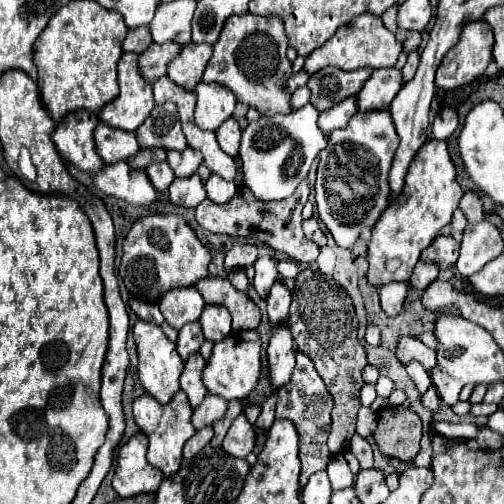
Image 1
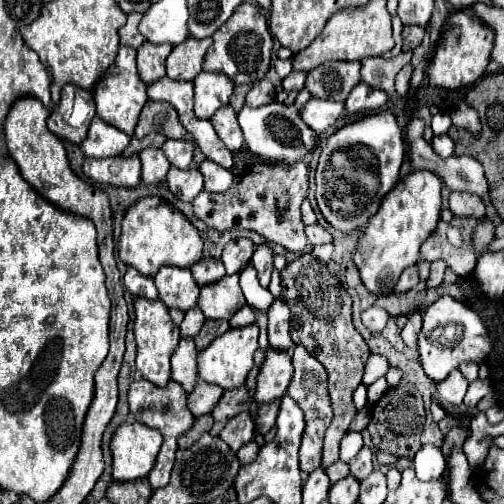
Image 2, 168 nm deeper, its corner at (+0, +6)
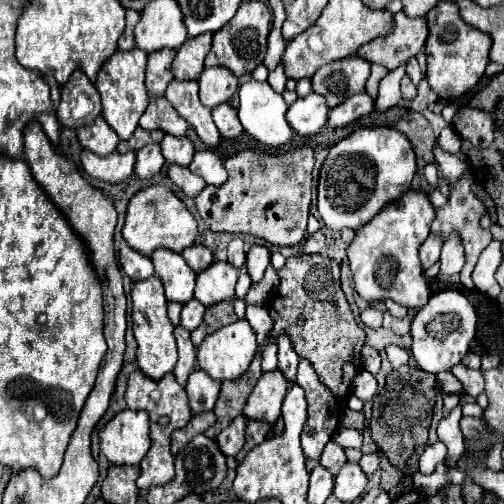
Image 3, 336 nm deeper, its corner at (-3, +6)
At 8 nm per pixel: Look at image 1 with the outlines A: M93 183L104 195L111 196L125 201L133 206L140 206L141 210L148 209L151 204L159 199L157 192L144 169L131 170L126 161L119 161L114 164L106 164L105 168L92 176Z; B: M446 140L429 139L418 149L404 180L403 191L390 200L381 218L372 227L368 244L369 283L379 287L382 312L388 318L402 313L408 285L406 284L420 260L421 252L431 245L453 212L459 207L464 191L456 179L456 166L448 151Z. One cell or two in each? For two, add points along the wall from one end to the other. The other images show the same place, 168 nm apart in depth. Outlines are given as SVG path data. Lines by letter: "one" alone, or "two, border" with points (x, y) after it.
A: one
B: two, border (406, 282), (392, 281), (379, 287)

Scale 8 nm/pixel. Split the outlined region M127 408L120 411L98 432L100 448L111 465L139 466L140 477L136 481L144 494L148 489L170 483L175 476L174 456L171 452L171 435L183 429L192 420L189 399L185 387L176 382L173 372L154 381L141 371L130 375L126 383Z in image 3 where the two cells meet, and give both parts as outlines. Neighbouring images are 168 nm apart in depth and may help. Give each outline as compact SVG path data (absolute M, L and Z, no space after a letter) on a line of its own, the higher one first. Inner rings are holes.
M137 371L130 375L126 386L125 401L127 408L130 410L144 410L149 416L152 446L139 465L141 474L136 481L138 489L144 494L148 492L148 489L166 485L174 478L175 467L174 456L171 452L171 435L177 429L183 429L184 426L188 425L188 422L192 420L193 413L190 410L185 387L181 387L176 382L173 372L160 378L160 381L154 381L141 371Z
M125 408L98 432L100 448L111 465L139 466L152 446L148 413Z

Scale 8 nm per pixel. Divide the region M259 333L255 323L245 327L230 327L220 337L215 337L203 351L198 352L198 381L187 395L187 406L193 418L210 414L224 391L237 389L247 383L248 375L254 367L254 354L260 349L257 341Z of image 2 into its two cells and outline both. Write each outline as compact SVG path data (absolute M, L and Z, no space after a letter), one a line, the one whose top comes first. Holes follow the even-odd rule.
M255 323L245 327L230 327L220 337L215 337L208 347L198 352L198 380L219 385L224 391L237 389L246 384L248 375L254 367L254 354L259 348L259 327Z
M198 380L195 387L187 395L187 406L193 418L211 413L223 396L223 388L208 381Z

